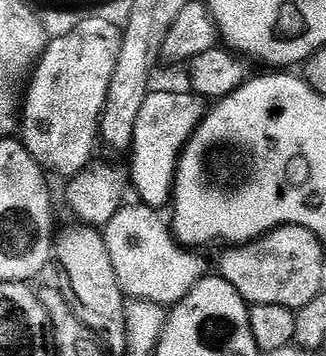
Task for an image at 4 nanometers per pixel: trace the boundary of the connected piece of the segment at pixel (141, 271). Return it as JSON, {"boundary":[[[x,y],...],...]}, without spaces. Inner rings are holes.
{"boundary":[[[143,202],[123,203],[105,219],[102,233],[116,279],[125,295],[163,306],[173,306],[211,270],[209,262],[200,255],[203,253],[178,243],[165,219],[163,222],[158,214],[155,207]]]}

